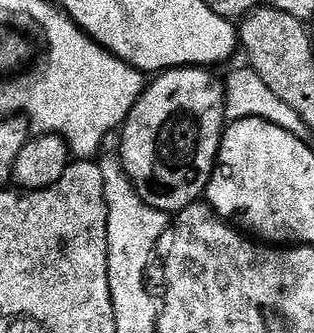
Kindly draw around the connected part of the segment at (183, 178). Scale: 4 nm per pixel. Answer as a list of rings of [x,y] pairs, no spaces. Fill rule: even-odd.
[[[191,64],[159,73],[136,100],[132,112],[120,127],[122,134],[122,167],[138,190],[138,195],[152,208],[163,210],[167,216],[177,215],[188,204],[205,195],[209,180],[218,159],[218,149],[224,141],[222,129],[228,126],[226,116],[226,91],[223,83],[214,79],[210,70]]]

